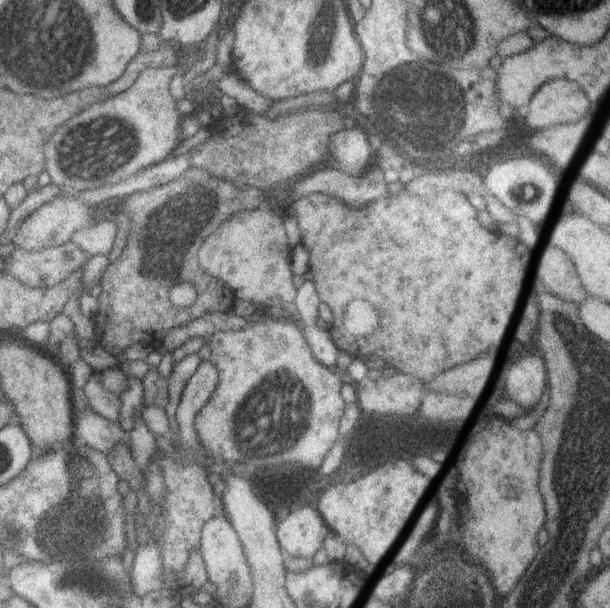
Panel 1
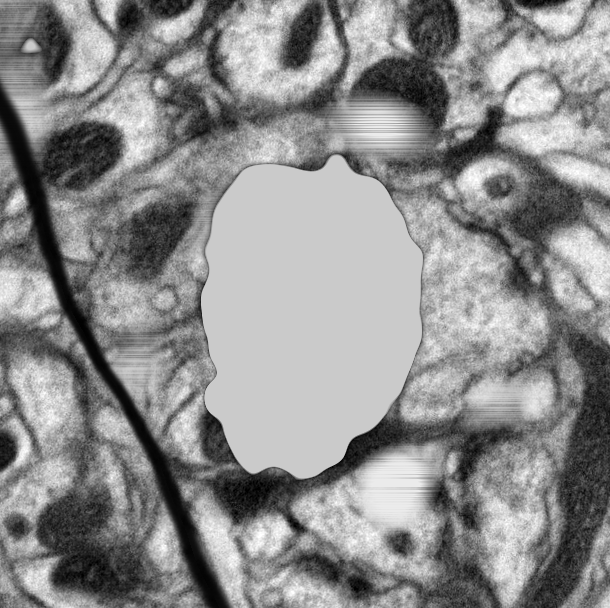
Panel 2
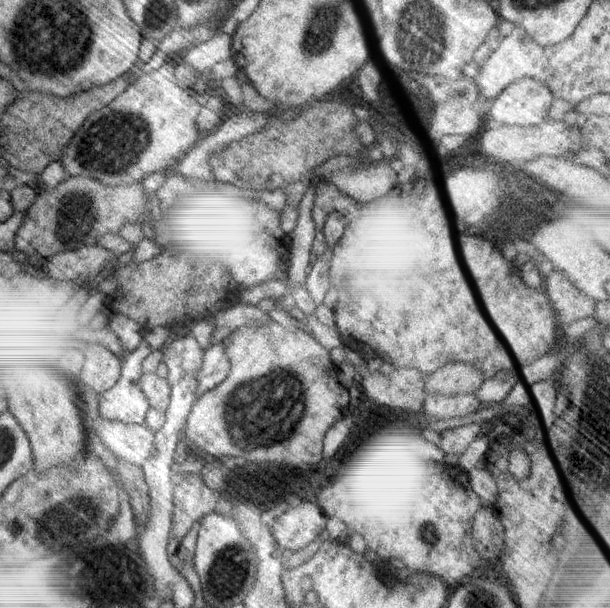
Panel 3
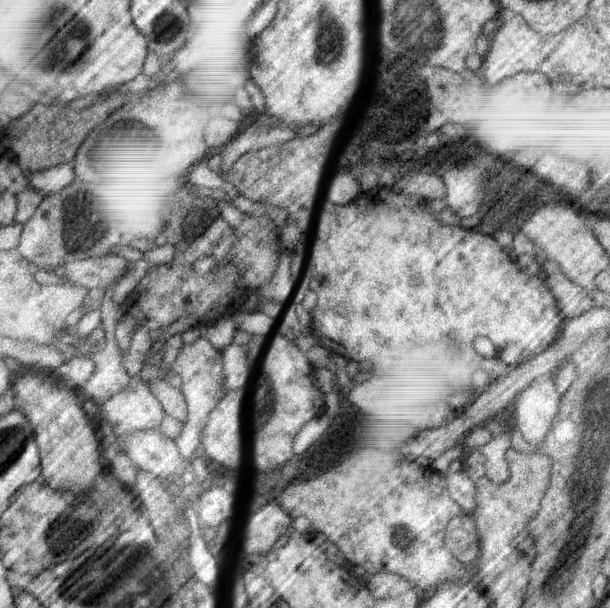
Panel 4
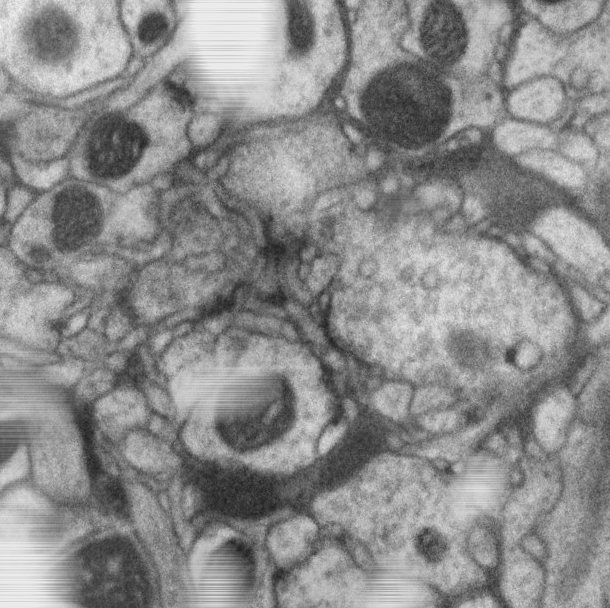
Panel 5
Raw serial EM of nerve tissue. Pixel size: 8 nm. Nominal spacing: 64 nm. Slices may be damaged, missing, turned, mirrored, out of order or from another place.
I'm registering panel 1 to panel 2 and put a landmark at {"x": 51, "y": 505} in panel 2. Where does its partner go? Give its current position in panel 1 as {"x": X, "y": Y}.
{"x": 49, "y": 513}

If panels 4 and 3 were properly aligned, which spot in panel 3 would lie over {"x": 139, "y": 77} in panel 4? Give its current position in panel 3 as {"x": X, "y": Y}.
{"x": 133, "y": 70}

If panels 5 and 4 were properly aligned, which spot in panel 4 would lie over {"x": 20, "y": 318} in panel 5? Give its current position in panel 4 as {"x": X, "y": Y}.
{"x": 29, "y": 320}

